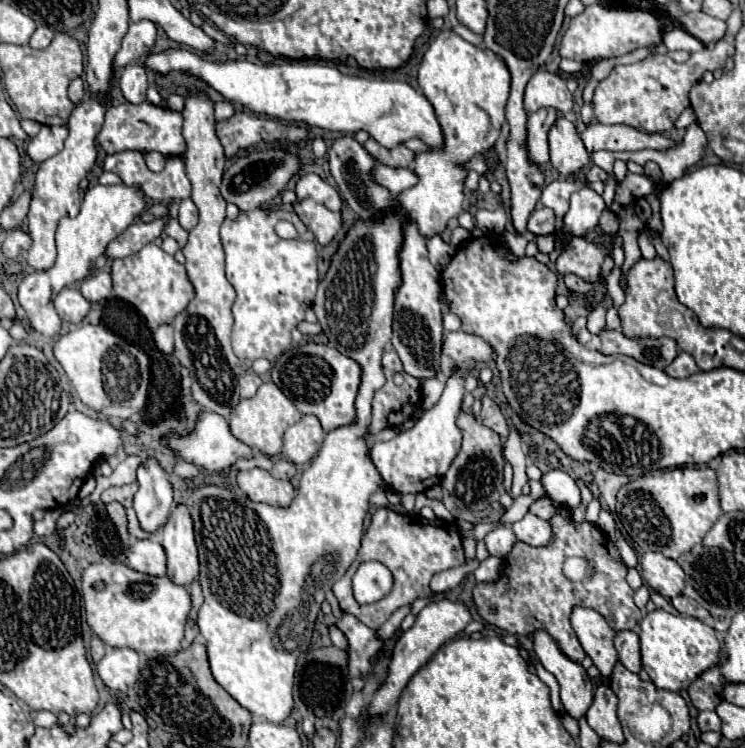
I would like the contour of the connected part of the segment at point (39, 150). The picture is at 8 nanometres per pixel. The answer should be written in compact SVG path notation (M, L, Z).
M41 126L39 134L31 138L27 146L27 154L31 156L33 162L41 164L51 154L57 154L63 148L63 138L67 138L65 126Z

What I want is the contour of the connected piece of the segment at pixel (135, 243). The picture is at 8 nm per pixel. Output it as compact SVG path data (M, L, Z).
M165 216L157 218L153 222L135 222L131 224L123 234L119 234L107 248L105 248L105 256L107 258L125 258L135 254L137 250L141 250L145 244L153 242L165 226Z

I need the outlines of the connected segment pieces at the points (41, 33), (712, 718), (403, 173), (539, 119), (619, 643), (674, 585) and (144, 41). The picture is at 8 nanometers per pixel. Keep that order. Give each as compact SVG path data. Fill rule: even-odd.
M39 26L39 28L33 32L29 46L31 46L31 48L47 48L47 46L51 44L51 38L53 38L53 32L51 32L47 26Z
M703 710L699 712L699 718L697 718L697 724L699 724L699 730L715 730L719 732L721 730L721 718L717 716L717 712L713 710Z
M375 164L371 176L373 182L387 188L391 194L401 194L403 190L415 186L415 174L407 168L391 168L383 164Z
M537 110L527 120L527 154L529 160L537 166L545 166L549 162L549 144L547 144L547 130L551 122L555 122L555 110Z
M621 630L615 634L615 648L619 652L619 662L631 670L641 670L641 654L639 654L639 636L633 630Z
M645 552L641 558L641 576L651 590L659 592L663 598L675 598L683 594L685 572L681 566L665 558L659 552Z
M139 20L129 24L129 32L123 38L123 46L115 56L115 70L123 68L125 64L135 62L143 54L149 54L157 38L157 26L151 20Z

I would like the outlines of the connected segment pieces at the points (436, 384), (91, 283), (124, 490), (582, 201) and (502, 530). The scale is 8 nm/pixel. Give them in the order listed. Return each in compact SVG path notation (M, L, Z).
M439 372L431 382L425 384L425 388L421 392L421 410L433 408L439 402L439 398L443 394L443 388L445 388L445 374Z
M93 272L89 278L85 278L79 286L81 294L91 302L103 302L113 298L113 286L111 286L111 274L109 272Z
M129 484L129 486L115 486L115 488L107 488L101 494L101 502L109 504L113 500L121 502L125 508L129 508L133 504L133 496L135 496L135 486L137 484Z
M581 188L571 196L569 210L563 216L563 226L553 232L555 250L551 252L551 262L555 262L559 254L569 248L569 242L573 238L581 238L589 230L597 228L603 208L605 208L603 198L591 188Z
M497 526L495 530L491 530L487 536L485 536L485 544L487 544L487 550L491 556L497 556L501 560L507 558L507 554L511 552L513 544L515 544L515 534L511 530L511 526Z

